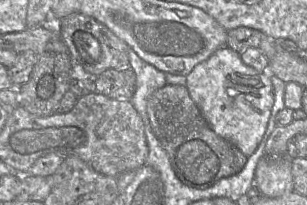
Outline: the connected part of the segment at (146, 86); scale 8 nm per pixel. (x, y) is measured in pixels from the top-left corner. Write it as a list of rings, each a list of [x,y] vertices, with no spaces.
[[[130,47],[129,65],[134,70],[137,80],[135,93],[130,101],[139,115],[142,116],[146,127],[150,125],[147,112],[147,101],[149,97],[167,84],[186,86],[187,79],[184,75],[165,73],[158,70],[153,65],[142,60]]]

